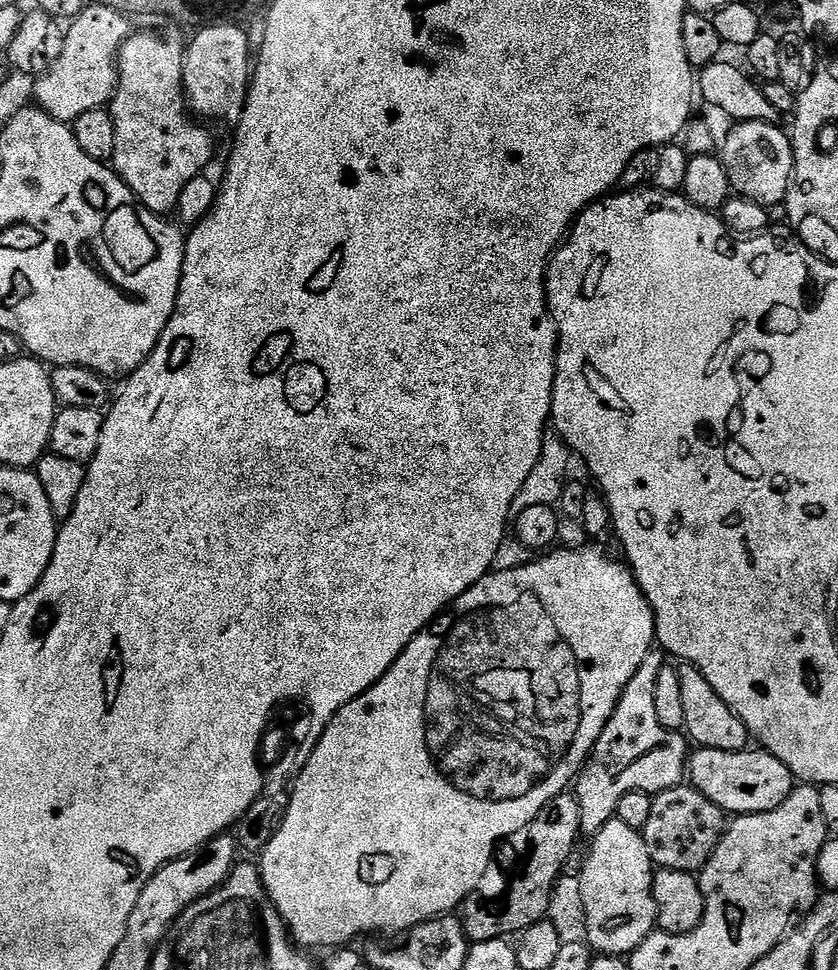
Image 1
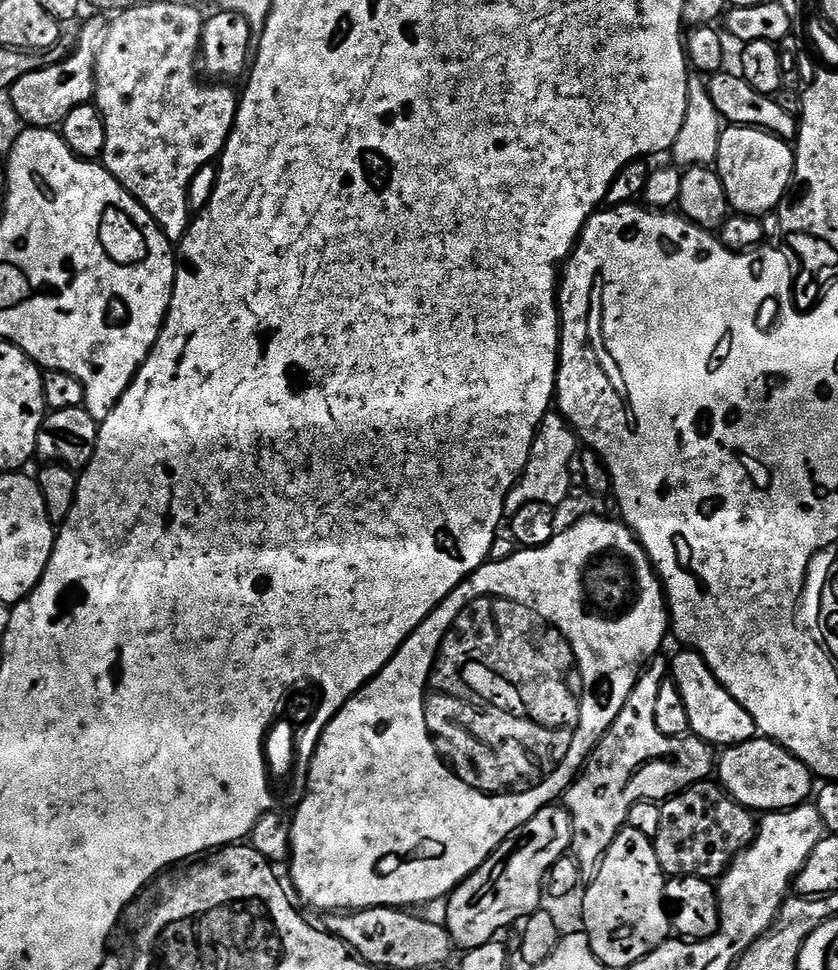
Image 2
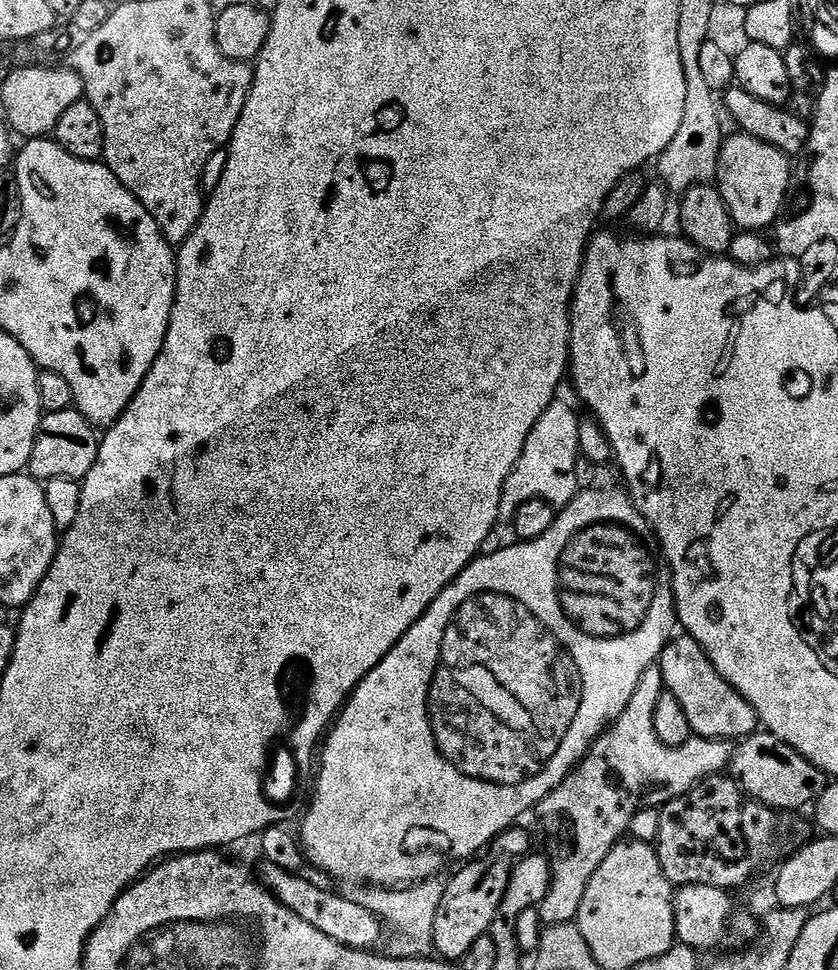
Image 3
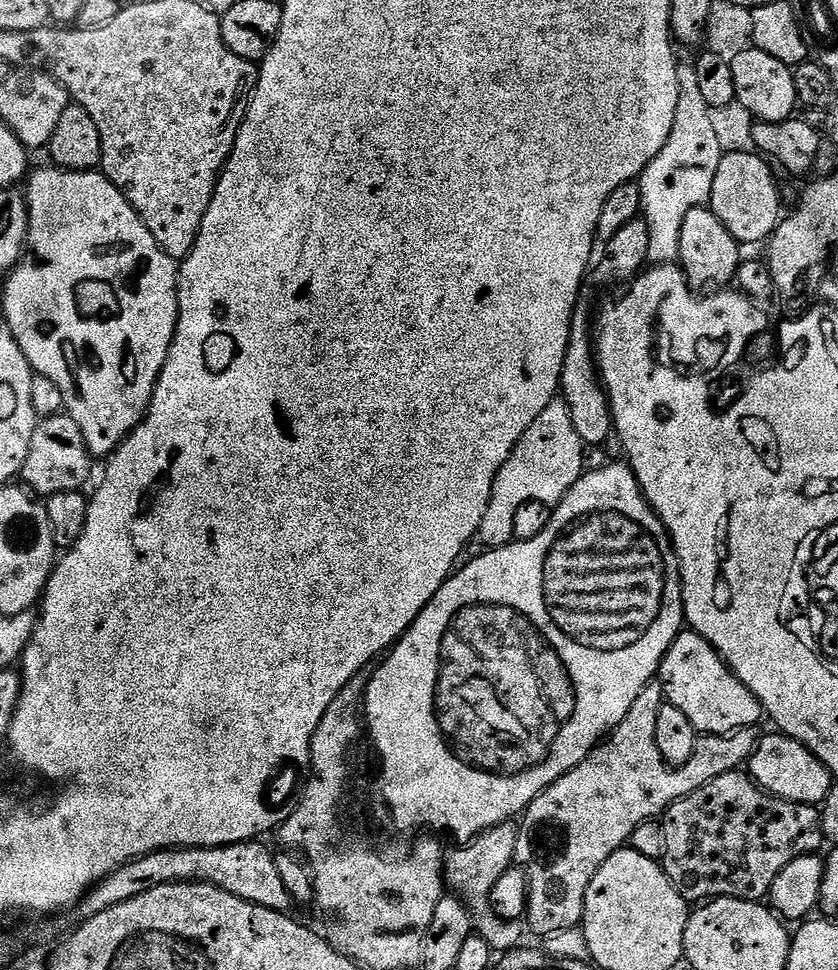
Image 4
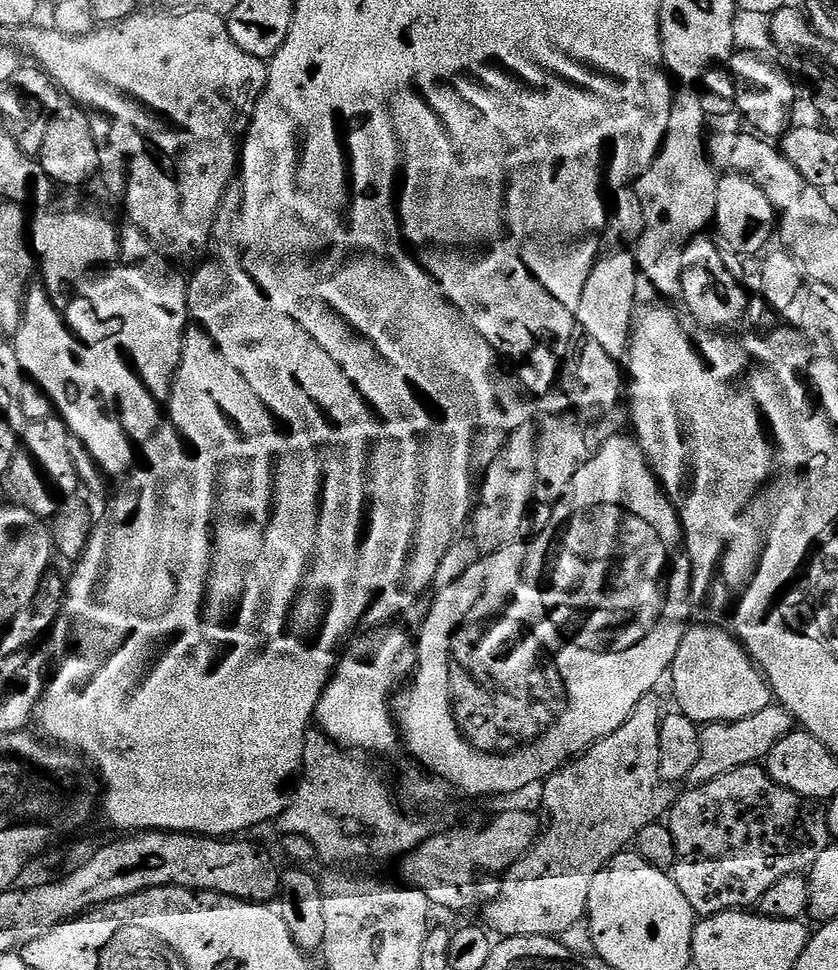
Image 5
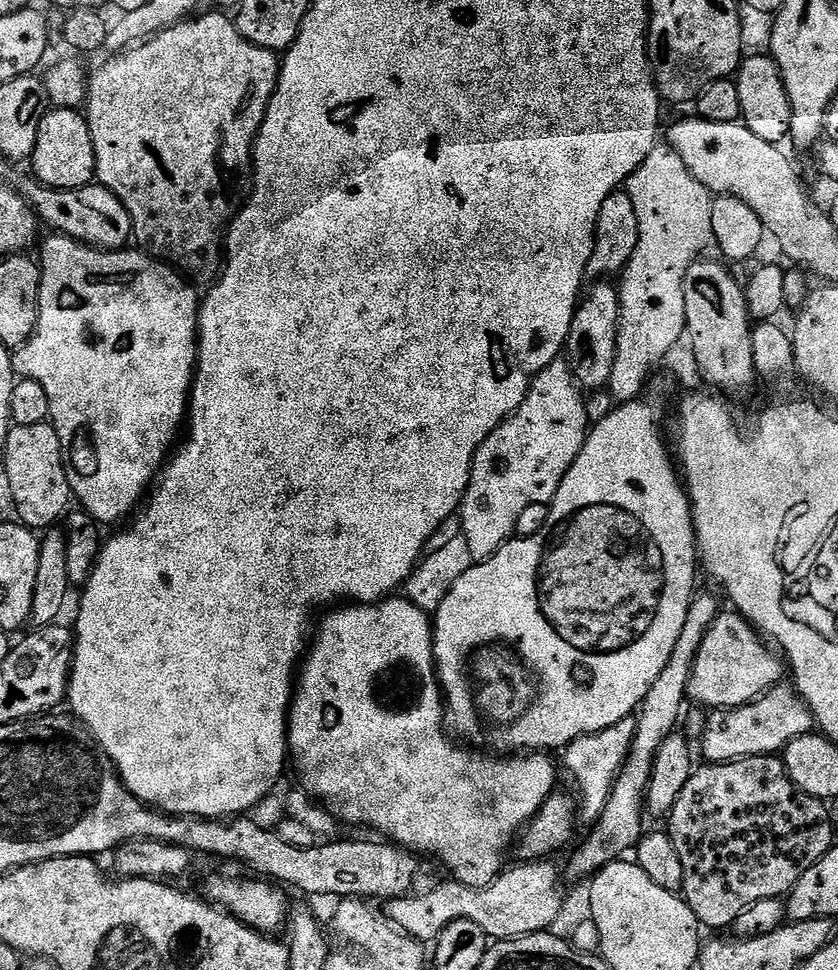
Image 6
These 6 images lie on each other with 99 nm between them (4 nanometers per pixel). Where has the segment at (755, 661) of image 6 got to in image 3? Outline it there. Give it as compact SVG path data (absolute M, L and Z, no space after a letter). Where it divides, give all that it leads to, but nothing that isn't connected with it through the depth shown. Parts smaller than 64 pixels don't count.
M687 634L669 640L658 661L663 687L682 706L693 733L705 740L731 740L739 742L757 731L756 712L744 698L735 692L718 674L700 643Z

